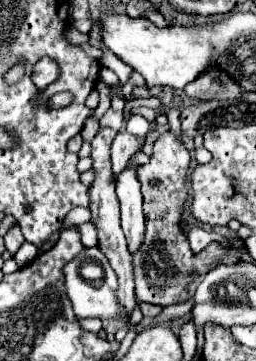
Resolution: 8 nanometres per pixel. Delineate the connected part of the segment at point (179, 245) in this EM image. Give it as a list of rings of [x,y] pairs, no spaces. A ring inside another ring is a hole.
[[[162,133],[156,143],[154,143],[154,151],[152,157],[146,165],[138,167],[138,181],[144,187],[144,215],[146,215],[146,239],[140,247],[138,253],[132,255],[132,263],[134,263],[134,271],[136,271],[136,297],[144,303],[152,303],[152,305],[160,305],[160,307],[168,307],[174,305],[178,301],[186,299],[186,287],[190,283],[190,273],[196,269],[198,275],[204,275],[208,271],[208,267],[216,261],[222,259],[230,247],[220,247],[218,243],[210,243],[200,255],[192,255],[188,239],[182,235],[180,223],[182,223],[182,211],[184,211],[184,203],[188,201],[188,189],[186,189],[186,181],[188,181],[188,169],[190,169],[190,153],[186,151],[186,147],[182,145],[182,141],[174,135],[174,133]]]

